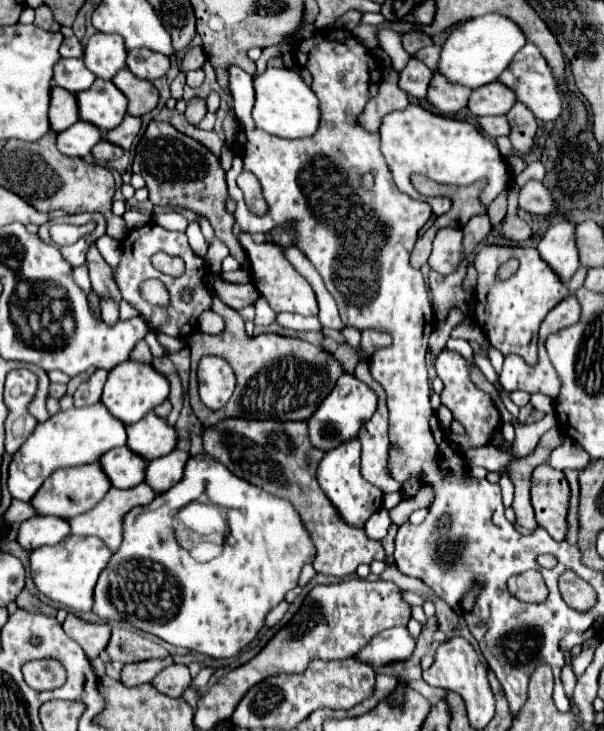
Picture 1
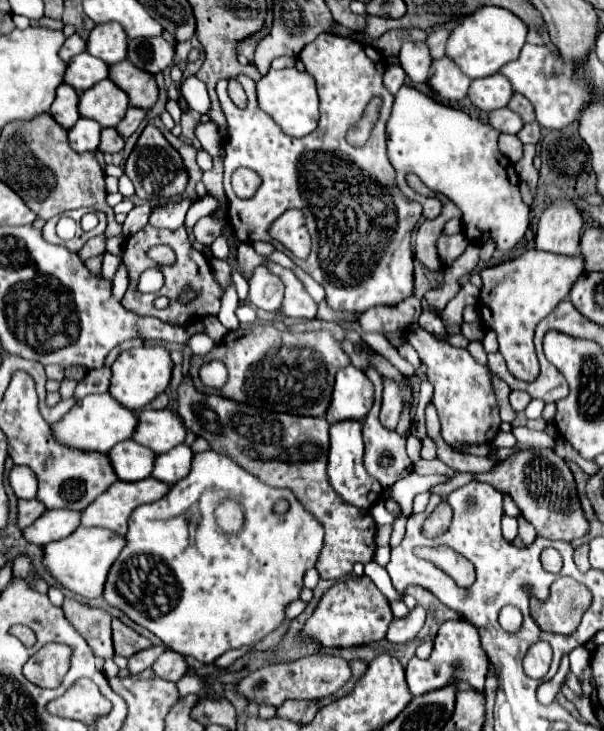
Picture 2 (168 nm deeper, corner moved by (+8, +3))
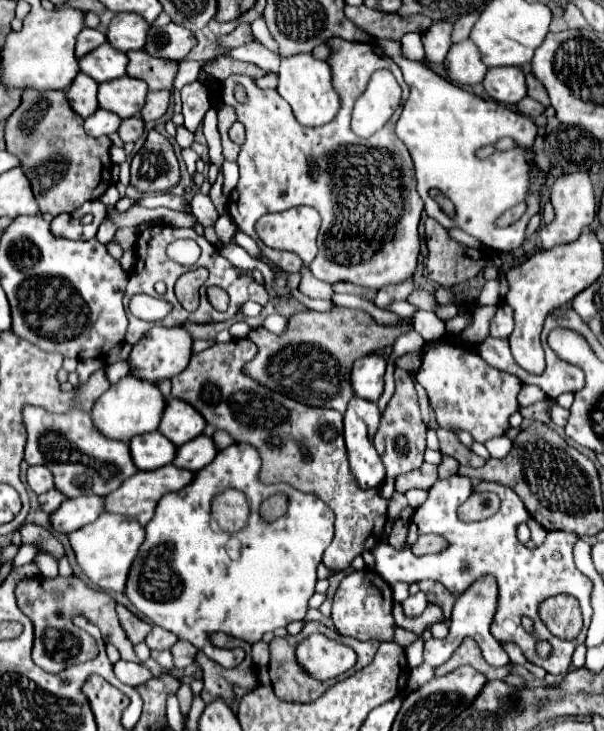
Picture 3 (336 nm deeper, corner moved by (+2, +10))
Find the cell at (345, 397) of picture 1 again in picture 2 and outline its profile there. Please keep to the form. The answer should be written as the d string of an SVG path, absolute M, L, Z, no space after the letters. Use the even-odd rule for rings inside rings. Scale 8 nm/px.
M345 366L335 376L333 396L325 414L329 424L343 420L363 420L373 406L373 384L363 370Z

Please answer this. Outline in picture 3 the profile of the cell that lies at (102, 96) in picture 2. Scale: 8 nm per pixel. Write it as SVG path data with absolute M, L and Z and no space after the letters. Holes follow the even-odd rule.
M125 75L99 85L99 107L117 113L121 119L129 119L143 109L147 91L145 81Z

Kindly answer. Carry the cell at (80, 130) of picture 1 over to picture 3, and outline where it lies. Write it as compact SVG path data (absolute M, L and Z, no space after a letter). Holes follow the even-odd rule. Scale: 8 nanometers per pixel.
M97 109L91 117L85 119L85 131L87 131L91 137L111 135L111 133L117 133L121 121L123 121L123 119L117 117L115 113L105 111L105 109Z

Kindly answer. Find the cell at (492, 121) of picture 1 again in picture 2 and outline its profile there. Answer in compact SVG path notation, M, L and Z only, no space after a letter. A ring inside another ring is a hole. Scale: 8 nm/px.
M499 108L487 114L489 124L499 130L501 134L517 134L523 128L523 122L519 120L519 116L515 116L515 112L511 112L509 108Z

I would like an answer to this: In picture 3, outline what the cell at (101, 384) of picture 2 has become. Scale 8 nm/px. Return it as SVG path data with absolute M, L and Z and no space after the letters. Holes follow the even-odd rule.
M117 361L117 363L113 363L113 365L107 367L107 373L109 373L109 381L111 383L117 383L119 379L127 377L129 371L131 371L131 367L129 367L127 361Z

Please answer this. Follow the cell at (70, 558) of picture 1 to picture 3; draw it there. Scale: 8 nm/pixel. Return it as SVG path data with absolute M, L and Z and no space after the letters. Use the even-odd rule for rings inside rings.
M103 513L93 523L69 533L69 541L81 569L99 589L125 591L129 569L139 553L139 547L145 541L145 527L133 517L127 517L127 515L123 517L117 513Z

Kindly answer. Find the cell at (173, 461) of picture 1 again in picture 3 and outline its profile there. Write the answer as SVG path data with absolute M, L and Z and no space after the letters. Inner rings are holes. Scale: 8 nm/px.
M199 435L177 449L177 457L173 463L181 465L183 469L193 469L197 473L199 469L203 469L205 465L209 465L215 459L217 451L219 449L211 437Z

